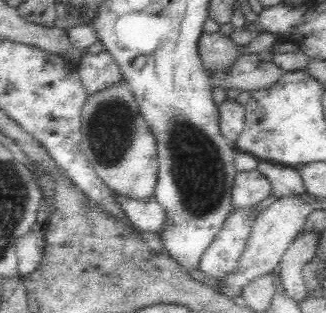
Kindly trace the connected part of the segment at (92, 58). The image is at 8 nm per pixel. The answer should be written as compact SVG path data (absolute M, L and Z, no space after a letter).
M106 50L99 54L85 52L75 67L88 96L103 88L109 88L111 84L115 84L119 80L124 80L120 66L113 55Z

